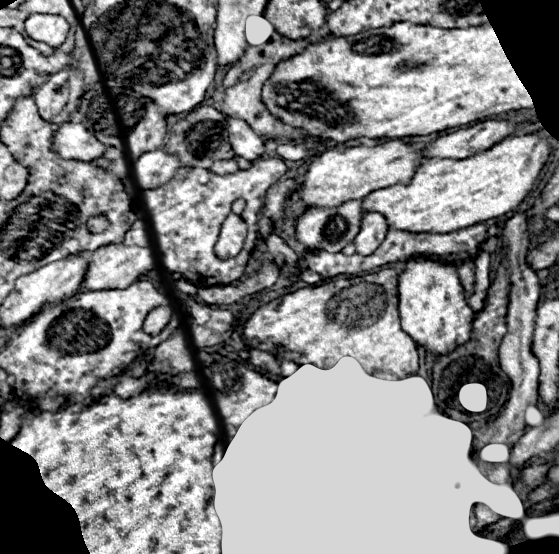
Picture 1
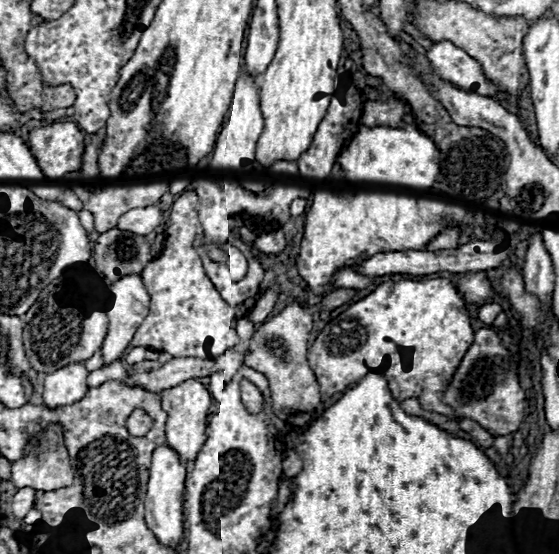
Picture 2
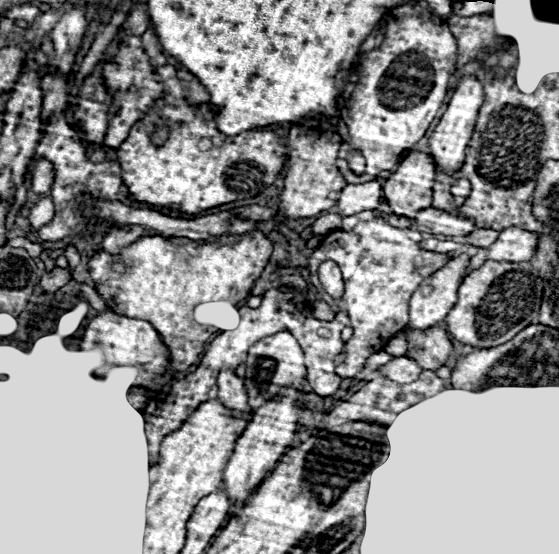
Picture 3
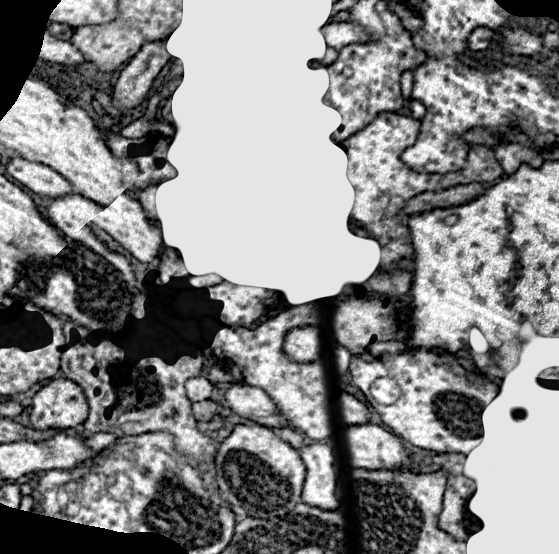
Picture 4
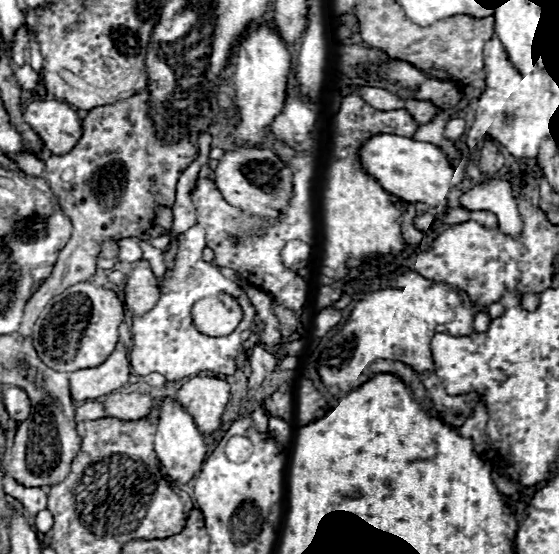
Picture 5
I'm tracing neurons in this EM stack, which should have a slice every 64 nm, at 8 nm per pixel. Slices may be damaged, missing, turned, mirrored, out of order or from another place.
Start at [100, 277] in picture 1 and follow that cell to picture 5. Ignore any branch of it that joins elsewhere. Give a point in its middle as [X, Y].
[207, 397]

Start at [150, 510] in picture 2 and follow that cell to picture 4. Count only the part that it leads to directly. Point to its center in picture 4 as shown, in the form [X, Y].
[368, 446]

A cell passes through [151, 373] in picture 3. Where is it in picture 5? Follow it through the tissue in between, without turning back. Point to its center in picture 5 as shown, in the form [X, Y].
[415, 172]

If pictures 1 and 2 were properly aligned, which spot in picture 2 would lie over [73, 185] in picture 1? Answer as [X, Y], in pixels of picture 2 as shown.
[93, 424]

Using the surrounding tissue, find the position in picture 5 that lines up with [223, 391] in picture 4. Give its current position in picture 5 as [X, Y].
[141, 268]

